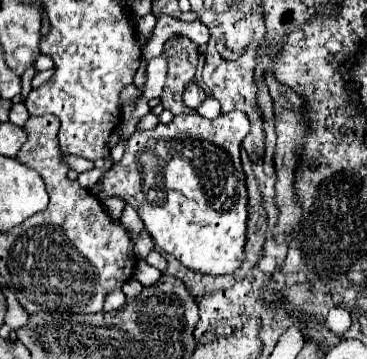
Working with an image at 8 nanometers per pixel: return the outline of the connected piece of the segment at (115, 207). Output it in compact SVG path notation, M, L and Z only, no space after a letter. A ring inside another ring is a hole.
M112 195L112 197L104 197L104 199L102 199L102 205L104 205L106 213L108 213L112 219L120 219L120 215L122 215L122 211L124 211L124 207L126 207L126 201L124 201L122 197Z

